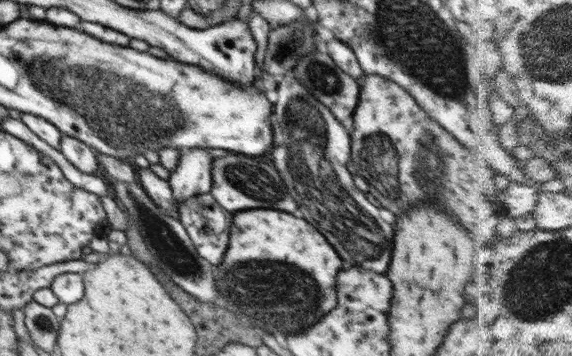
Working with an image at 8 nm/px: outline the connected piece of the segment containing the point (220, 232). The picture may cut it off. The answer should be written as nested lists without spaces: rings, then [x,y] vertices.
[[[206,193],[182,200],[178,219],[187,230],[198,254],[218,266],[228,248],[232,214],[218,206],[212,194]]]

